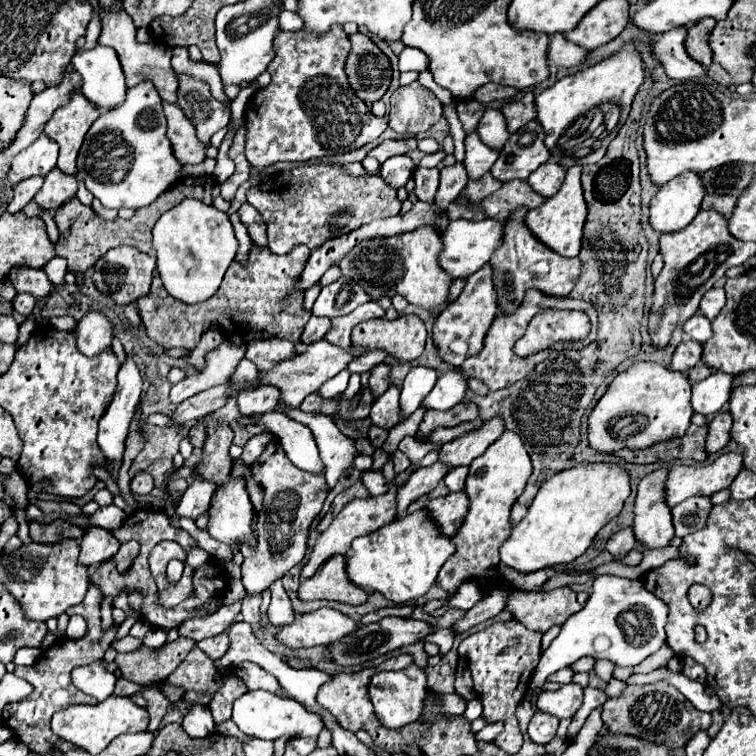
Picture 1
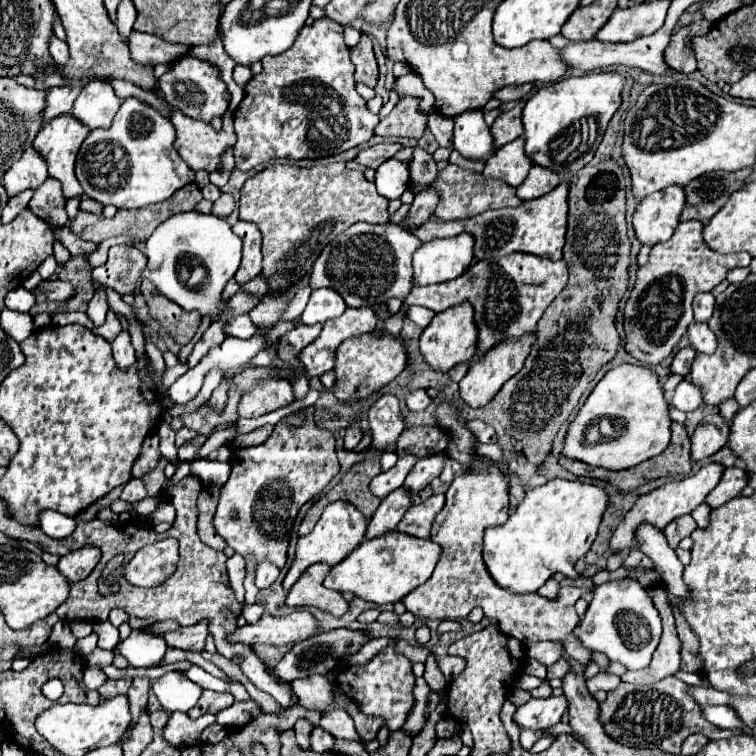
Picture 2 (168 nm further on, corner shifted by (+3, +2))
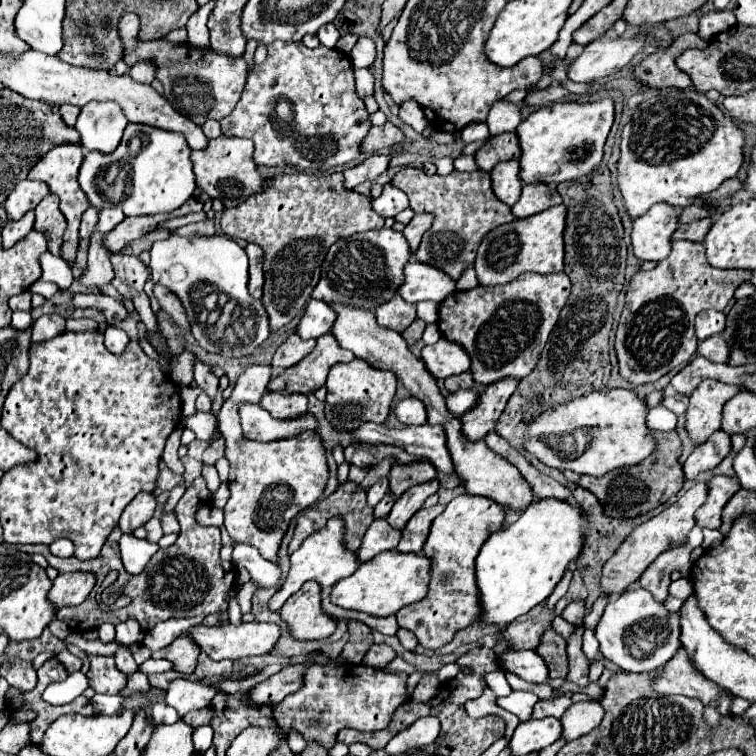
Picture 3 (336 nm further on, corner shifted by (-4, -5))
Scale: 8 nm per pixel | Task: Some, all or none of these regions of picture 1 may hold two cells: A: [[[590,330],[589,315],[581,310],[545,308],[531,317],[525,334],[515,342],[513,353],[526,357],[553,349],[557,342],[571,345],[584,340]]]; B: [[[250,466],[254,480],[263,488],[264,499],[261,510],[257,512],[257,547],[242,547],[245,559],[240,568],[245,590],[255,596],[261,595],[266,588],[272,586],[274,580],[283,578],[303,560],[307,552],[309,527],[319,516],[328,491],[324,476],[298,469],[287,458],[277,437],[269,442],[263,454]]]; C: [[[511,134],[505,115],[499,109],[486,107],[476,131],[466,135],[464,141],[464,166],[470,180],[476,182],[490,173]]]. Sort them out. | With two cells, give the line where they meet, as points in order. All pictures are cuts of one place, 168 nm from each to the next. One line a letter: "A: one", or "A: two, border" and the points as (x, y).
A: one
B: one
C: two, border (476, 130), (478, 137), (487, 146), (499, 151)

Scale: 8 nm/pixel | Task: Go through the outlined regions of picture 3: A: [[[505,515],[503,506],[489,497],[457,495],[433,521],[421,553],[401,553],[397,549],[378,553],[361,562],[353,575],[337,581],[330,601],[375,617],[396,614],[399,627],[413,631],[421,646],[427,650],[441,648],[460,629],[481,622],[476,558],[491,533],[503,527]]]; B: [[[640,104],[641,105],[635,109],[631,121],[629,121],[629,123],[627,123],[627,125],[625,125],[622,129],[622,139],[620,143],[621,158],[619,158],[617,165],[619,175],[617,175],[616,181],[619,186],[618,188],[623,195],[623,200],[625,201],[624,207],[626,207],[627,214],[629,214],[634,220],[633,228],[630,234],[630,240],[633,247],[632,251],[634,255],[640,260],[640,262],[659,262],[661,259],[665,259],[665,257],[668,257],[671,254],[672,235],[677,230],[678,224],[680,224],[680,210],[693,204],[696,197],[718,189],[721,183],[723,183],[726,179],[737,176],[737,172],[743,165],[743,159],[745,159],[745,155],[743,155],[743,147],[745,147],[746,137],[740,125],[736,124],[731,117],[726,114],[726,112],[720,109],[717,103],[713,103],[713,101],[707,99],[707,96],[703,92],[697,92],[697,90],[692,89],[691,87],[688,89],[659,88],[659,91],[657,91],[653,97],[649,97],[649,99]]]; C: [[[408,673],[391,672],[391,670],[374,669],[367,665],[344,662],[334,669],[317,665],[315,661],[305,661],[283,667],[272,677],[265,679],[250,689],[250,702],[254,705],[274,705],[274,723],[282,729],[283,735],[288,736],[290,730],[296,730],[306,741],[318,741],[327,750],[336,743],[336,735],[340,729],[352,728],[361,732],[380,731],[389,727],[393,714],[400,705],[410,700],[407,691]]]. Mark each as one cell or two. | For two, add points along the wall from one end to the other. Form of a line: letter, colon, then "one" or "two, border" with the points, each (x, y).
A: two, border (420, 553), (424, 554), (431, 562), (428, 590), (422, 598), (403, 606), (396, 614)
B: two, border (680, 209), (661, 201), (653, 204), (644, 213), (633, 219)
C: two, border (315, 664), (312, 664), (303, 673), (301, 686), (294, 692), (287, 694), (274, 706)

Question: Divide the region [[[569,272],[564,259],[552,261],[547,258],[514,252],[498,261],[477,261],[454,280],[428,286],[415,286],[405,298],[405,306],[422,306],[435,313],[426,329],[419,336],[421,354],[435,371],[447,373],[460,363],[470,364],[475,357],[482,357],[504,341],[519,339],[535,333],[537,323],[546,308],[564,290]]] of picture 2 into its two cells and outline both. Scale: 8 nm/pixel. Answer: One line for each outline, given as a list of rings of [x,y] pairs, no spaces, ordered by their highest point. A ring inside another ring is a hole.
[[[514,252],[506,257],[498,259],[498,261],[487,262],[477,261],[473,266],[470,265],[466,272],[454,280],[442,282],[441,284],[433,284],[428,286],[415,286],[405,298],[405,306],[422,306],[434,313],[445,312],[461,304],[467,303],[474,309],[475,329],[478,330],[478,338],[475,343],[477,357],[482,357],[494,349],[497,345],[501,345],[504,341],[511,339],[519,339],[535,333],[537,323],[542,318],[546,308],[555,300],[556,296],[564,290],[569,272],[564,259],[560,261],[552,261],[547,258],[534,256],[533,254],[523,254]]]
[[[461,304],[445,312],[435,313],[435,316],[426,329],[419,336],[419,349],[421,354],[435,371],[447,373],[460,363],[470,364],[476,355],[475,343],[478,330],[475,329],[474,309],[471,305]]]

